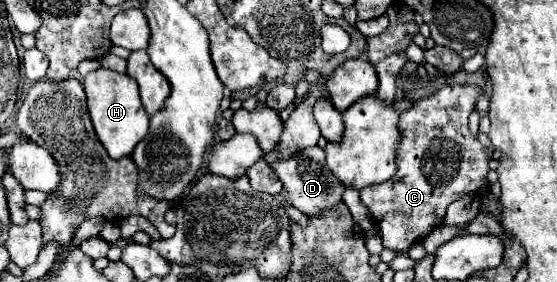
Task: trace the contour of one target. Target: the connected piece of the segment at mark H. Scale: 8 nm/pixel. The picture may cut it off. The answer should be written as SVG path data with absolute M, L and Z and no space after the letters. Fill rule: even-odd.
M100 67L96 71L90 71L84 77L84 93L88 99L88 111L90 111L96 135L106 147L108 155L112 159L130 155L136 143L146 139L148 135L148 115L144 113L144 107L140 103L136 81L132 81L132 77L122 75L118 71Z

